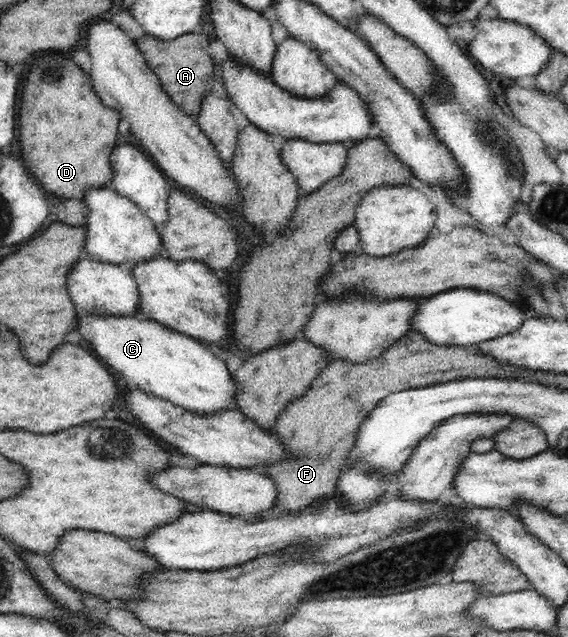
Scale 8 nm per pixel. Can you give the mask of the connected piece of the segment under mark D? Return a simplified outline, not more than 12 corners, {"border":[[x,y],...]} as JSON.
{"border":[[63,60],[31,70],[19,146],[45,191],[112,182],[120,112]]}

